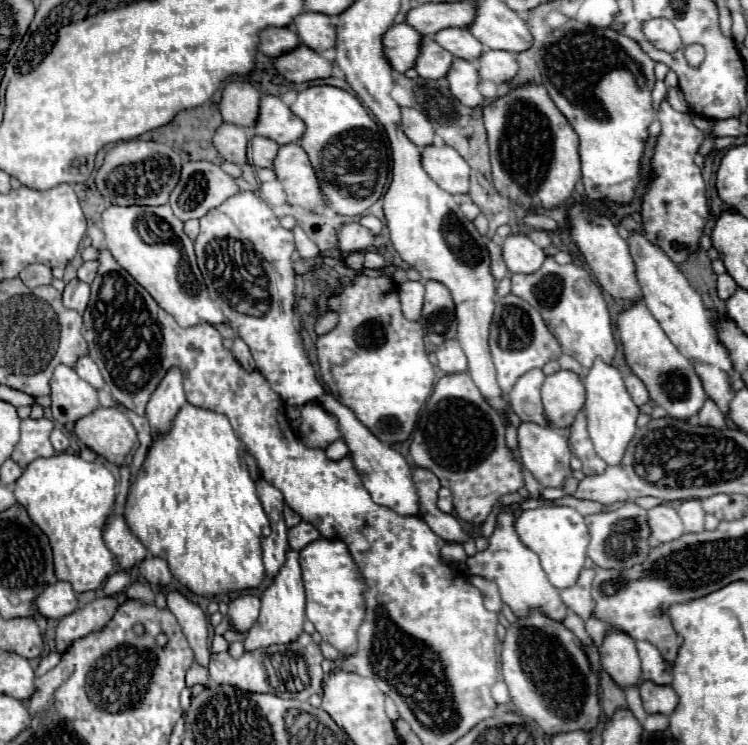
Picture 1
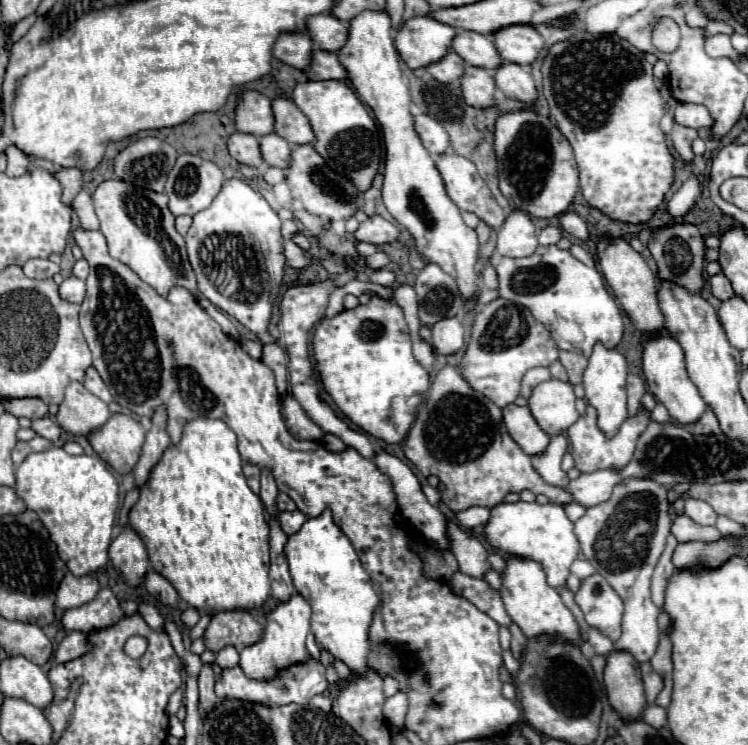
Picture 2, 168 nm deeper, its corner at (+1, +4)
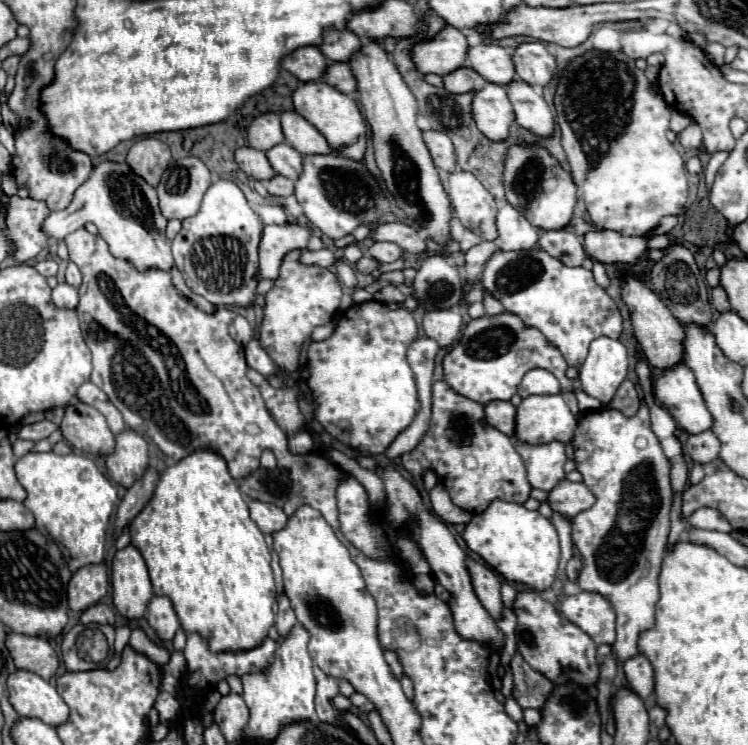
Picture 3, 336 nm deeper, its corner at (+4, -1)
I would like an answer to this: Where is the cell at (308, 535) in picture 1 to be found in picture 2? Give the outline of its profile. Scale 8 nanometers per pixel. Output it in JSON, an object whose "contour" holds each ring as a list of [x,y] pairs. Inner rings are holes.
{"contour":[[[279,511],[277,513],[277,521],[279,521],[279,525],[281,525],[281,529],[289,535],[289,533],[297,533],[297,529],[301,529],[301,525],[305,523],[305,515],[301,513],[301,511],[291,511],[291,513],[287,513],[287,511]]]}

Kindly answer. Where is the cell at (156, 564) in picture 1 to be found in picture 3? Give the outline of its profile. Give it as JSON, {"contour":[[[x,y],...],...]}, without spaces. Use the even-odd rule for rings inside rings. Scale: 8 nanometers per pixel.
{"contour":[[[152,596],[146,610],[146,620],[162,640],[172,640],[176,630],[180,628],[172,602],[166,596]]]}

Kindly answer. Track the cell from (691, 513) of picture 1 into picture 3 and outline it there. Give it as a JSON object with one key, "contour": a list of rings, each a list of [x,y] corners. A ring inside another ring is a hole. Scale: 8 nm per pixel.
{"contour":[[[700,508],[694,514],[688,516],[688,524],[694,528],[704,528],[704,530],[718,530],[718,532],[732,532],[732,526],[728,520],[714,508]]]}

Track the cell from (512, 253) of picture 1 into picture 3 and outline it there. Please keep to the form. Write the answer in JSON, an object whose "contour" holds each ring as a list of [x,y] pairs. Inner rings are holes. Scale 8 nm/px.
{"contour":[[[510,204],[498,210],[498,248],[506,252],[530,250],[538,242],[536,228]]]}

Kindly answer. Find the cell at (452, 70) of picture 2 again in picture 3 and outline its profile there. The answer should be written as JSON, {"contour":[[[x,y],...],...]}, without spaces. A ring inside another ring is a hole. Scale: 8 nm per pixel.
{"contour":[[[462,66],[462,70],[454,70],[454,74],[444,76],[444,88],[450,90],[452,94],[472,92],[476,78],[478,78],[478,74],[472,68]]]}

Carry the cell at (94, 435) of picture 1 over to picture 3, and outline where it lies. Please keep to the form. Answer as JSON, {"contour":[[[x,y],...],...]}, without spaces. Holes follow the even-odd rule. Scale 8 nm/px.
{"contour":[[[124,430],[122,434],[116,434],[116,448],[106,456],[108,476],[116,484],[130,488],[138,478],[142,478],[148,464],[148,444],[138,432]]]}

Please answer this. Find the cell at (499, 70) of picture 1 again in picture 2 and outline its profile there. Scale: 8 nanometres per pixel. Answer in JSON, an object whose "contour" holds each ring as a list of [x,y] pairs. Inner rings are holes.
{"contour":[[[503,63],[499,69],[493,71],[493,77],[495,77],[497,87],[501,89],[501,93],[507,99],[517,99],[517,101],[525,103],[527,107],[535,105],[539,95],[537,95],[529,67]]]}

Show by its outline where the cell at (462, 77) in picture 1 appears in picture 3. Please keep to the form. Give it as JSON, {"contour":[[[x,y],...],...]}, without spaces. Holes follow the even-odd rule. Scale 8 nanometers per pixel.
{"contour":[[[488,82],[484,88],[472,92],[472,116],[478,130],[490,140],[504,140],[514,120],[506,88]]]}

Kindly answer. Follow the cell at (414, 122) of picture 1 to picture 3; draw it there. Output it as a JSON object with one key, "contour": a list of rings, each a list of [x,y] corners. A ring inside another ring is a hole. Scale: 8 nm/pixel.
{"contour":[[[422,132],[424,142],[428,146],[428,152],[436,164],[436,168],[446,170],[446,172],[454,172],[456,170],[456,160],[454,160],[454,148],[452,148],[452,140],[444,134],[444,132]]]}

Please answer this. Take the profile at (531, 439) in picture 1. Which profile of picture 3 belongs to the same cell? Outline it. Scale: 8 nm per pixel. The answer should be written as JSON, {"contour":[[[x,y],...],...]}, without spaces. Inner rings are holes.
{"contour":[[[490,402],[486,404],[486,422],[512,438],[516,434],[516,408],[512,402]]]}

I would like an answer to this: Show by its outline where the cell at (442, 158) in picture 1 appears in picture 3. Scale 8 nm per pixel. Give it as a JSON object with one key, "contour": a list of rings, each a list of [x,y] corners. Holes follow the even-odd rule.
{"contour":[[[456,170],[448,176],[448,196],[460,222],[482,240],[494,240],[496,202],[472,172]]]}

